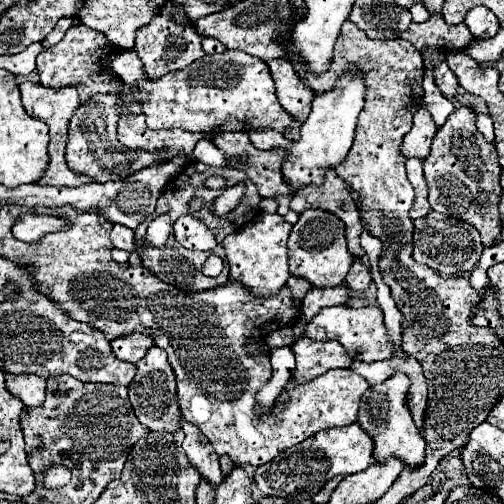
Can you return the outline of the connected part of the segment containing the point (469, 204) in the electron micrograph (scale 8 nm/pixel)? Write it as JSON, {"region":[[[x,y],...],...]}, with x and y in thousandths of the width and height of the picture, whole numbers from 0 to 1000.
{"region":[[[935,214],[903,218],[859,270],[855,306],[839,317],[839,345],[851,373],[851,405],[863,421],[938,444],[958,472],[958,488],[978,488],[998,456],[990,425],[994,333],[978,282],[966,282],[942,250]]]}

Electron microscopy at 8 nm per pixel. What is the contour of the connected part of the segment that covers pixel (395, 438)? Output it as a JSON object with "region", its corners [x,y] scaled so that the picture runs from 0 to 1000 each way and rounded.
{"region":[[[784,742],[776,754],[736,766],[712,802],[712,845],[740,869],[740,913],[764,921],[772,909],[792,909],[804,925],[827,929],[843,917],[843,873],[823,849],[815,821],[804,806],[804,782],[812,770],[812,754],[800,742]]]}

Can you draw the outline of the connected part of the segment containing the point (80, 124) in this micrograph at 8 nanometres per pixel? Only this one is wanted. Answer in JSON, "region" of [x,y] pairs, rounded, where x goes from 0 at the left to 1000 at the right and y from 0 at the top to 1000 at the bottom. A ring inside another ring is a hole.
{"region":[[[244,167],[244,190],[212,190],[212,187],[192,187],[173,206],[161,206],[141,242],[137,242],[137,278],[133,278],[133,298],[129,313],[137,333],[149,345],[177,349],[185,361],[216,361],[216,357],[244,357],[256,345],[268,345],[292,329],[300,329],[300,310],[292,302],[252,302],[244,286],[232,278],[232,230],[236,214],[252,210],[260,222],[280,222],[276,206],[264,202],[264,183]],[[248,198],[248,202],[244,202]]]}

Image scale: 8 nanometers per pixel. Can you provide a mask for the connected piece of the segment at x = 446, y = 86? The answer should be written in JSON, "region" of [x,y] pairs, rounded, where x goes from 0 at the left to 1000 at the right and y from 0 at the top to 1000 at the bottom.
{"region":[[[871,123],[871,127],[863,131],[859,147],[863,147],[863,167],[867,167],[871,179],[879,183],[879,190],[883,190],[883,194],[903,194],[911,163],[907,163],[907,151],[903,151],[903,147],[895,143],[895,135],[887,131],[887,123]]]}

